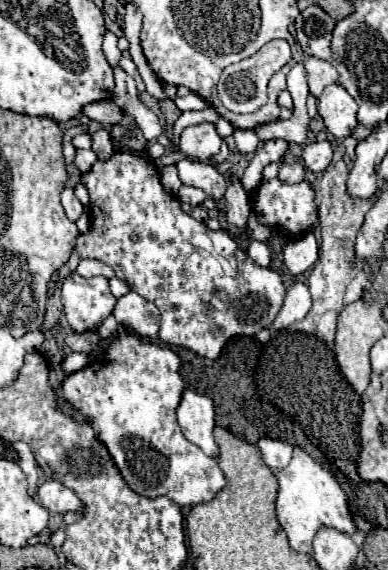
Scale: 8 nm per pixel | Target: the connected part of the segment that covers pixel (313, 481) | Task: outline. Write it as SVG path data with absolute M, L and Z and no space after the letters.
M295 446L293 450L293 460L289 462L287 468L279 470L277 474L277 500L275 500L275 510L277 510L277 520L283 526L289 544L293 550L311 554L311 544L321 526L335 528L343 534L353 534L357 532L357 526L349 514L347 506L347 496L337 484L335 476L321 468L303 448Z

